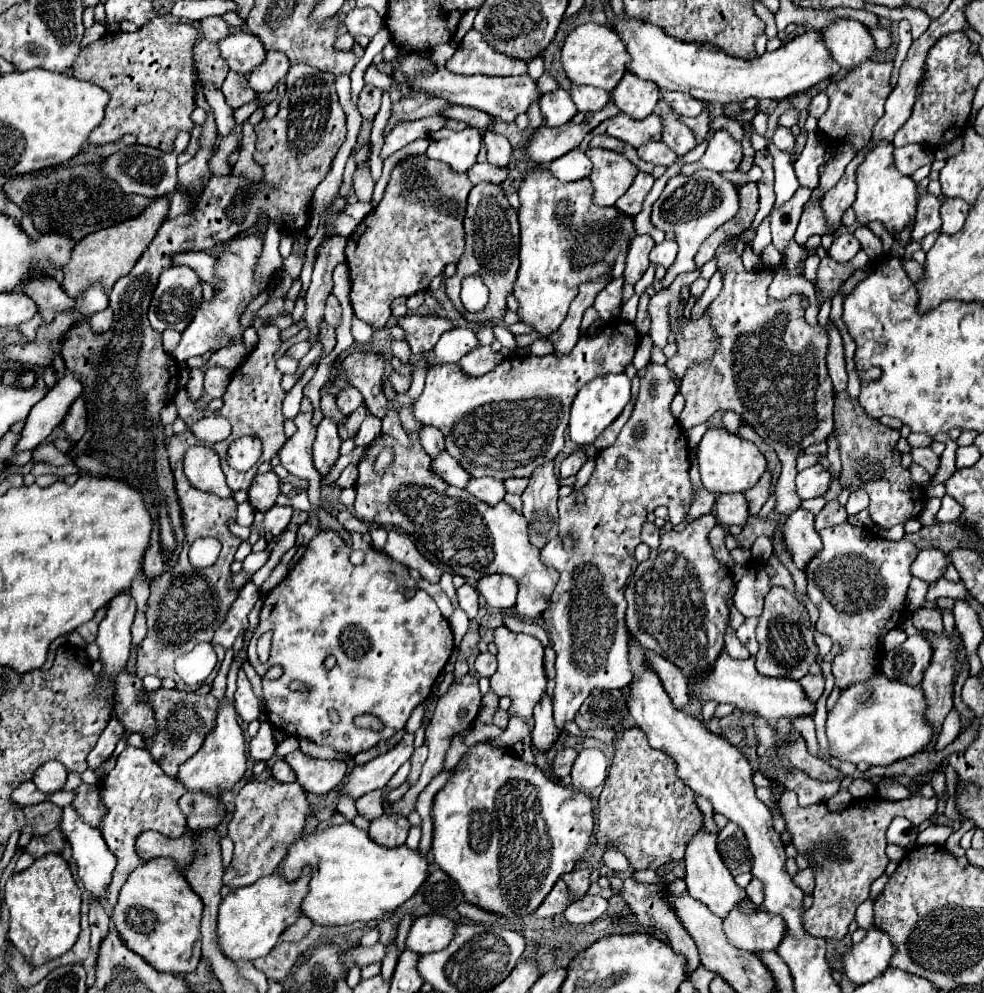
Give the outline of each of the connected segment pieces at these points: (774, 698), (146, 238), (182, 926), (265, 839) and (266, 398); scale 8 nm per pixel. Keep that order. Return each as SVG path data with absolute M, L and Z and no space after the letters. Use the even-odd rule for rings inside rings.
M725 650L717 658L715 668L707 674L707 678L703 678L701 682L695 682L691 686L691 694L701 700L733 704L735 708L739 708L747 714L755 714L755 716L769 720L771 724L777 722L779 718L813 714L813 710L815 710L815 706L805 698L799 682L789 680L789 678L765 678L755 670L755 658L733 660L733 658L729 658L729 654Z
M155 198L149 208L145 208L145 212L141 216L135 216L133 220L125 220L113 228L105 228L101 232L93 232L89 236L85 236L85 240L77 242L71 254L71 262L63 268L63 290L69 296L77 296L81 290L85 290L89 284L101 280L105 290L111 290L113 284L125 276L127 272L131 272L131 268L135 266L135 262L141 258L141 254L145 252L145 248L151 244L153 236L157 234L159 226L165 222L169 212L169 200L163 198Z
M155 858L135 868L119 892L117 906L111 912L111 922L113 928L119 932L119 936L123 938L123 942L141 958L145 958L153 968L169 974L195 972L201 960L201 944L199 944L201 942L201 934L199 934L201 898L193 892L193 888L189 888L189 882L185 880L185 876L181 876L181 870L177 868L177 864L173 864L173 860Z
M273 778L247 782L235 798L235 812L227 824L227 836L233 840L235 852L233 862L225 870L223 884L239 888L253 884L261 876L273 874L279 868L283 856L287 856L287 850L293 846L293 842L303 836L311 812L313 810L307 794L297 782L281 784Z
M263 326L257 330L259 334L259 344L255 346L255 350L247 356L247 360L233 372L233 378L227 386L227 392L223 396L223 408L213 412L215 416L223 416L231 422L233 430L231 430L231 436L223 442L217 442L213 444L211 448L219 454L221 458L221 466L223 466L223 472L227 476L227 486L231 490L239 490L239 488L249 488L251 486L251 480L255 476L255 468L247 470L247 472L237 472L233 470L229 464L227 464L227 448L233 440L241 438L241 436L259 436L261 442L263 442L263 456L259 462L269 462L277 450L281 448L281 444L287 440L285 432L283 432L283 414L281 414L281 404L283 404L283 398L285 398L285 392L281 388L281 372L277 370L275 366L275 352L281 348L281 330L277 326Z

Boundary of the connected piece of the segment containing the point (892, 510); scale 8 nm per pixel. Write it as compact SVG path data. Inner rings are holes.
M847 392L835 396L835 428L841 442L841 462L843 470L839 482L843 488L863 488L869 494L869 516L881 528L893 528L895 524L905 524L907 520L919 516L925 504L923 488L919 488L907 468L901 468L899 452L895 450L901 434L879 420L865 414L857 400L851 400Z

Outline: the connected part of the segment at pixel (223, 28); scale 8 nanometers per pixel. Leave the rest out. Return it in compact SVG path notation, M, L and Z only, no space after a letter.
M209 16L209 18L199 20L199 30L209 42L217 42L229 34L227 22L223 20L223 16Z

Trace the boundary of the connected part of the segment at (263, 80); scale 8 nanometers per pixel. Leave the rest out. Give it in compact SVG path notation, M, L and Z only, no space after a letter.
M267 52L267 58L249 74L249 86L255 92L269 92L289 70L289 60L281 52Z

